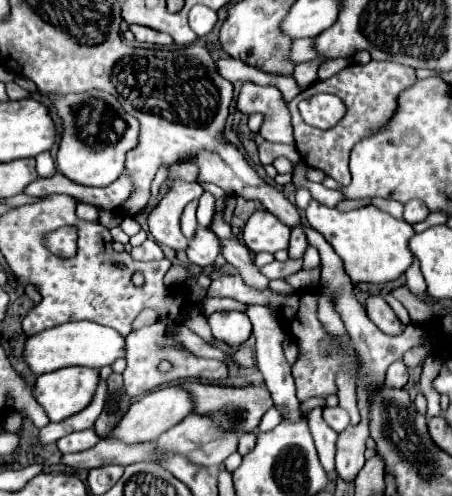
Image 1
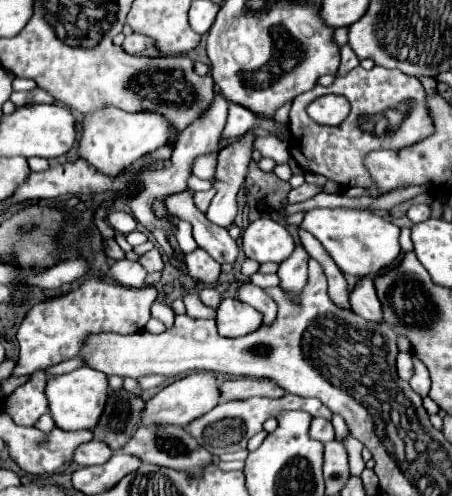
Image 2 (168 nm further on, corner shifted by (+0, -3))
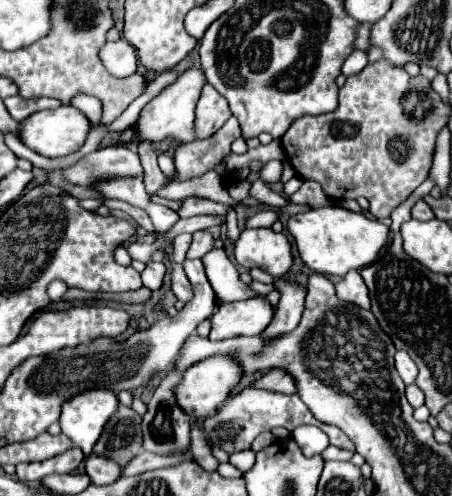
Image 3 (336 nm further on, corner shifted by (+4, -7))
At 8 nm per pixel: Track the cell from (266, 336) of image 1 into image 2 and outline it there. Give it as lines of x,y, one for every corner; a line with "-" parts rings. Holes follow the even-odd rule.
246,284
240,288
238,294
240,294
238,296
240,302
256,308
264,316
264,324
272,324
272,320
276,318
276,304
262,288
258,288
254,284

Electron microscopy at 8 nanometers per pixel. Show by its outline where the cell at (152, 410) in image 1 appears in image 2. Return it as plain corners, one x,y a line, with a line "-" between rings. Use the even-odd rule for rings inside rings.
192,372
170,386
162,388
154,398
150,398
144,406
142,412
142,426
152,426
152,424
176,424
176,426
186,426
198,416
210,412
216,404
220,402
220,392
218,392
218,382
212,372

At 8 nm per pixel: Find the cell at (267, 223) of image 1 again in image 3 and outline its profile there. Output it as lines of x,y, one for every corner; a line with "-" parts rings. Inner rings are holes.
272,228
244,230
236,242
234,258
248,270
260,268
280,278
292,266
292,246
284,234
276,234

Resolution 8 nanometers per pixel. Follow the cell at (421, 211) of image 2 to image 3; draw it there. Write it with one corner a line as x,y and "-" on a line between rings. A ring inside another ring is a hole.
418,200
416,206
412,208
412,218
416,218
416,220
432,220
434,212
424,200

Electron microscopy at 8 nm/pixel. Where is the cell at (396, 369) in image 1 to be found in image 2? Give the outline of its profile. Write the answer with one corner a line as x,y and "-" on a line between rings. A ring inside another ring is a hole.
400,352
398,358
396,358
396,370
398,370
398,376
402,380
410,380
412,374
414,374
414,366
412,366
412,356
410,352

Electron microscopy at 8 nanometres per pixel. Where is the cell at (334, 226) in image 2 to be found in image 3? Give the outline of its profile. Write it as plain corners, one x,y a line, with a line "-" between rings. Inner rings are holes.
322,206
294,214
288,220
288,230
294,236
302,262
318,274
344,276
352,268
360,270
376,262
380,250
388,244
388,226
342,206

